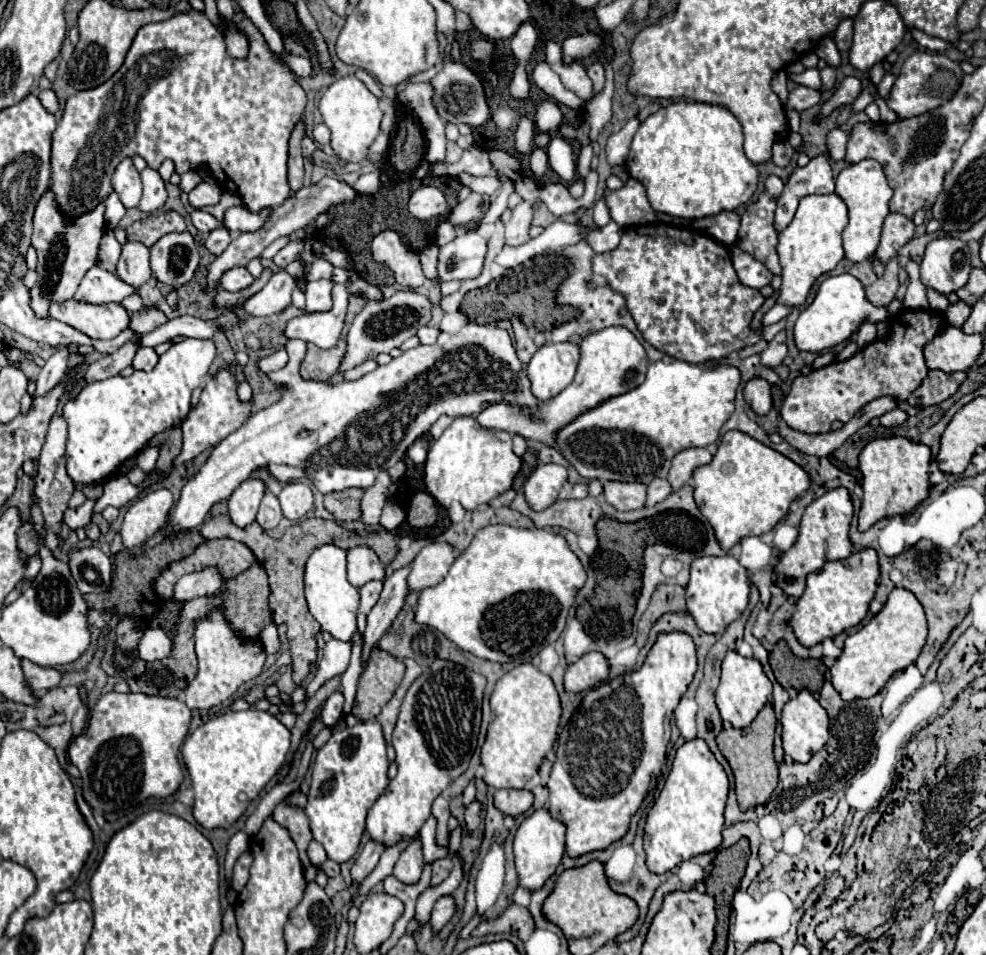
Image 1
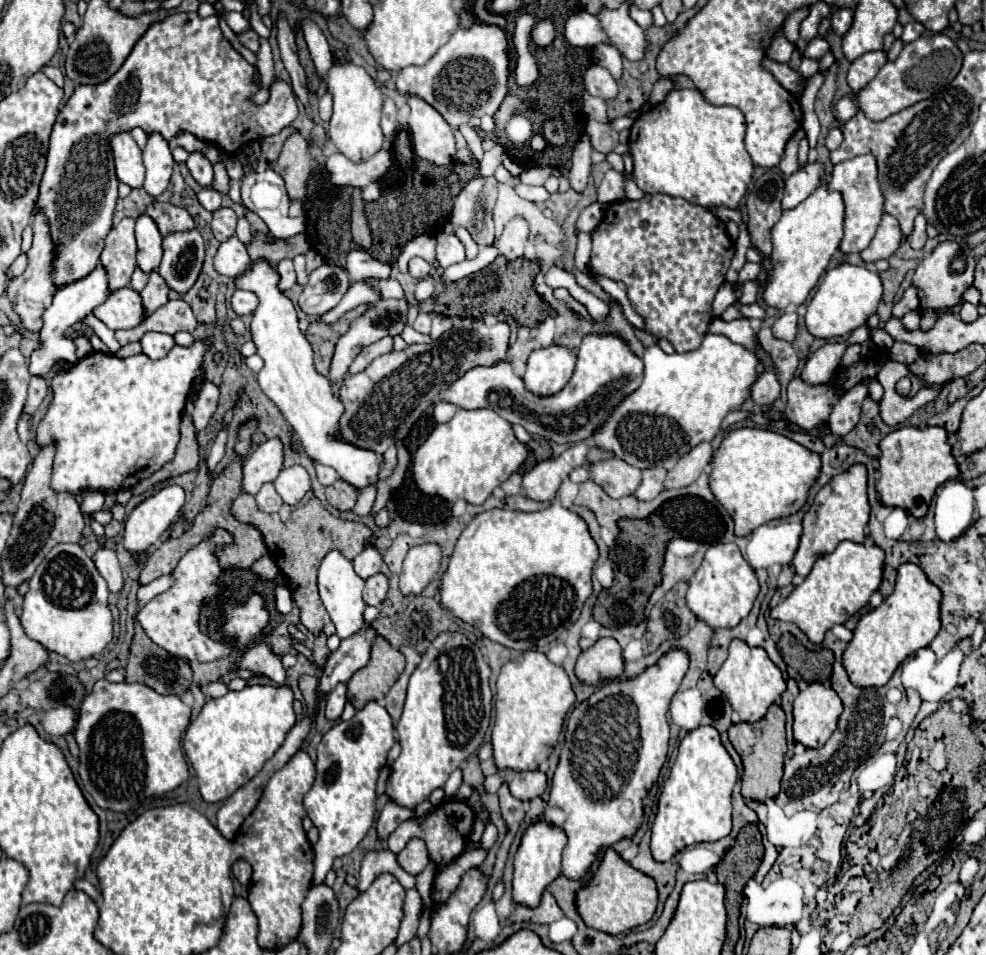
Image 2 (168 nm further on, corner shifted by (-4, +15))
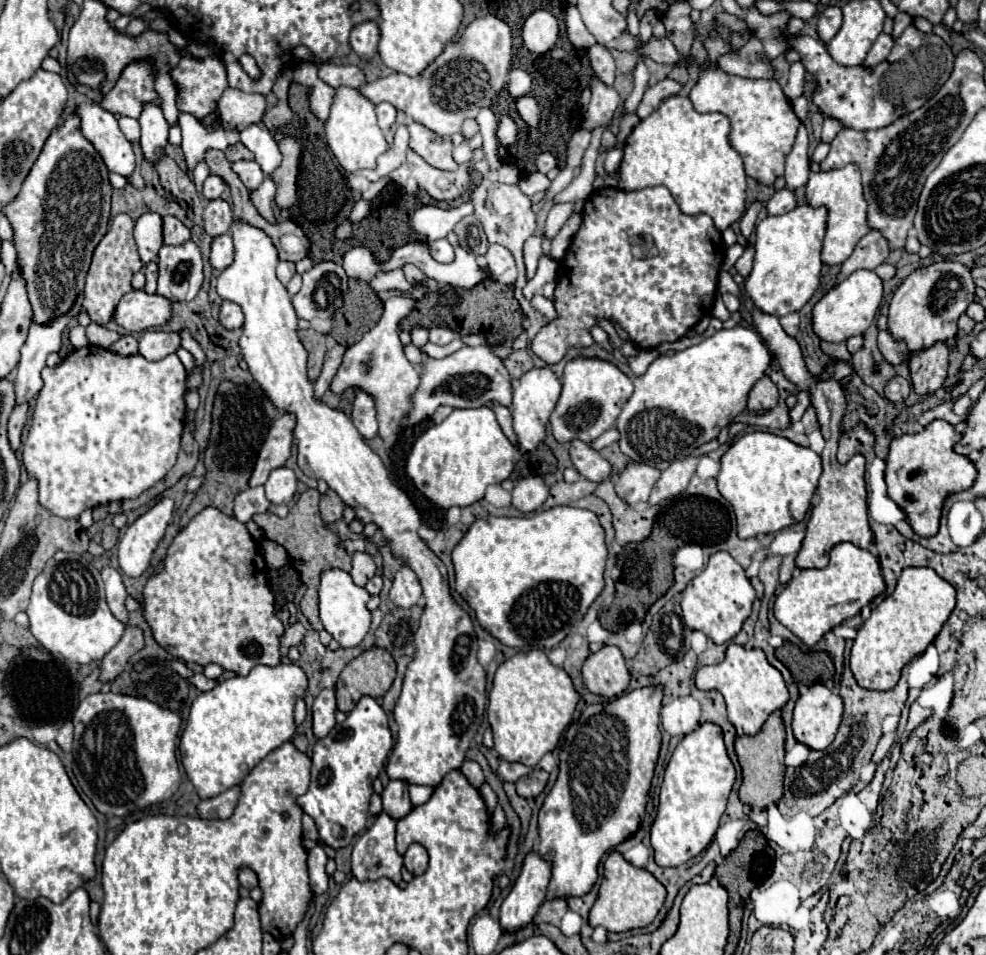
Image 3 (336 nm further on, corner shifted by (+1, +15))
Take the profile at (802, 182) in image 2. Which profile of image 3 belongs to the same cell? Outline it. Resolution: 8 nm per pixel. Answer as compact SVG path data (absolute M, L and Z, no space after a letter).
M787 187L777 191L767 203L769 215L781 215L781 213L787 213L787 211L791 211L795 207L797 207L797 195Z

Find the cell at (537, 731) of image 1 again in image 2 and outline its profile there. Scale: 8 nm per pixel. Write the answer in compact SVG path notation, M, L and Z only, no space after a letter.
M526 651L514 661L508 661L498 675L494 701L496 723L492 729L492 745L498 769L538 769L556 745L564 719L574 703L576 695L568 675L560 665L550 663L544 653Z

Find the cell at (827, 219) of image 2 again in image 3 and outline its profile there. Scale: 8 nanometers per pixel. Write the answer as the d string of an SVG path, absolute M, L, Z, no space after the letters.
M799 205L783 215L765 217L755 229L753 271L745 279L751 301L769 315L781 317L799 311L815 293L821 277L821 247L827 231L827 207Z

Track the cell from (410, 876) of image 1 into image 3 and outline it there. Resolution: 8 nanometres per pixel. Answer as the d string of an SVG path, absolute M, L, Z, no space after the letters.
M419 843L409 845L409 849L405 851L403 859L405 859L405 869L409 873L413 873L413 875L421 875L427 869L427 861L429 861L425 847L419 845Z

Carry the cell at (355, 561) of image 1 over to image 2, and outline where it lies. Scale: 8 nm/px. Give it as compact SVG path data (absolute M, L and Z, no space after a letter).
M366 547L356 559L354 559L354 571L358 577L368 579L376 573L380 573L382 567L382 555L376 551L376 547Z

